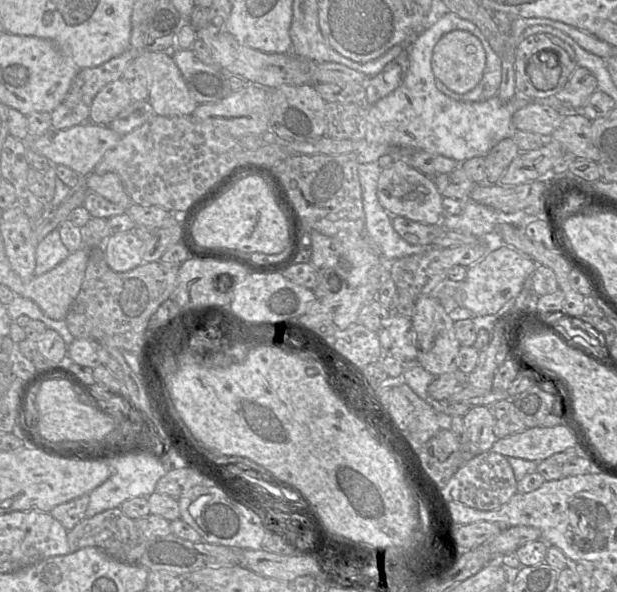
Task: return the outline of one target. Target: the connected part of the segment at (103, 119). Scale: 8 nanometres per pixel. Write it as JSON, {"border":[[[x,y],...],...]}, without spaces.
{"border":[[[124,79],[110,82],[95,96],[89,121],[96,125],[108,126],[131,102],[129,88]]]}

